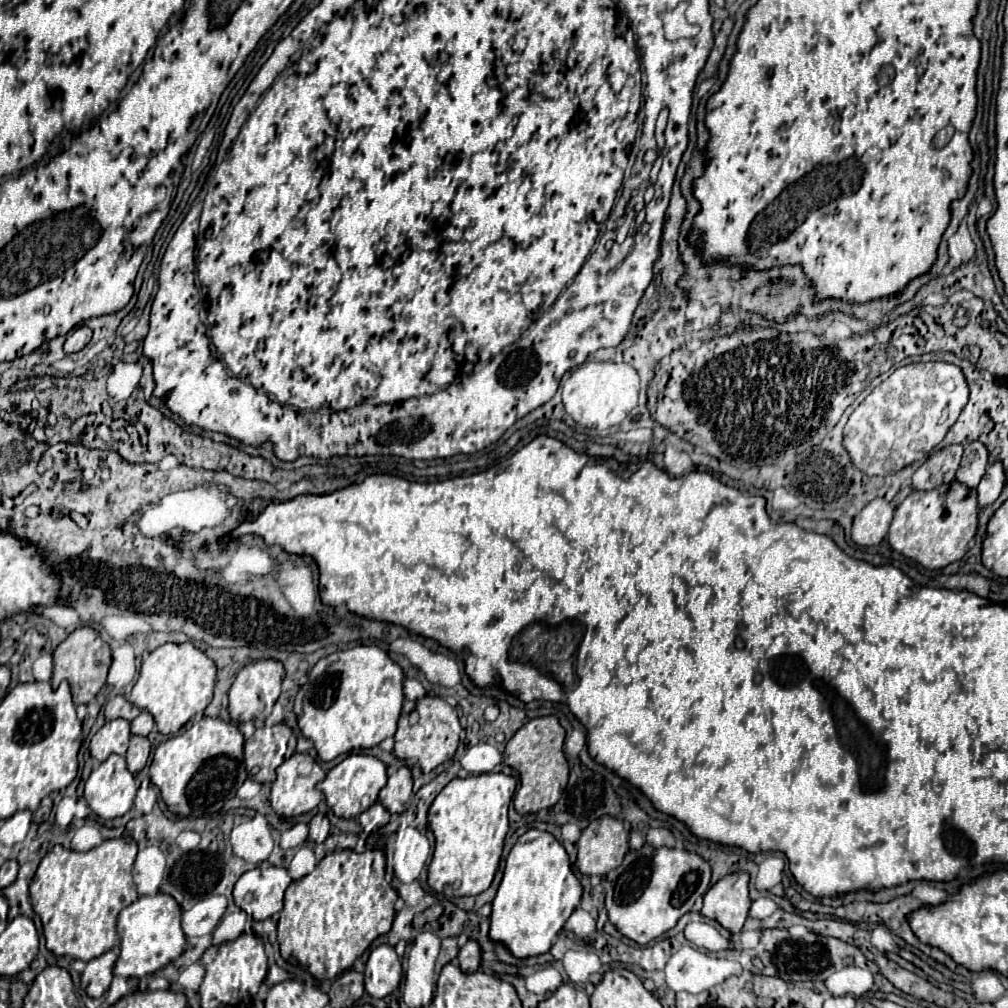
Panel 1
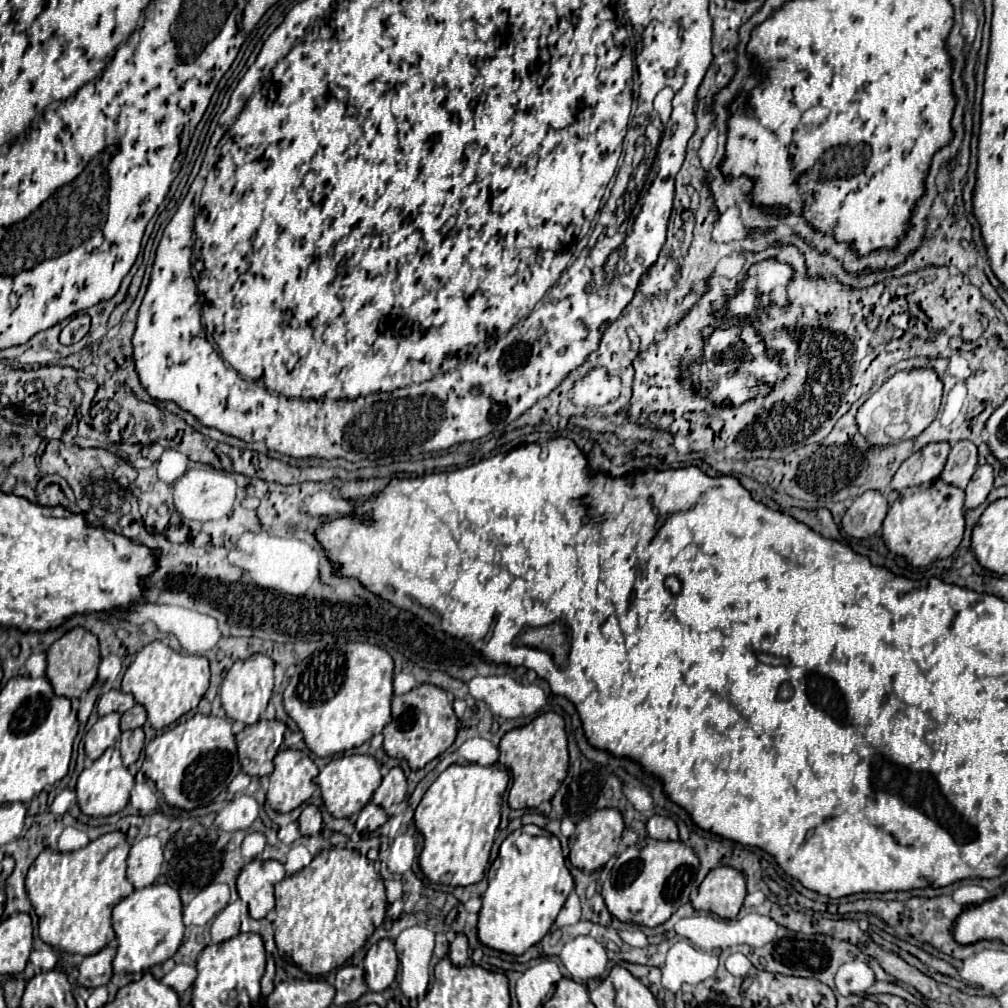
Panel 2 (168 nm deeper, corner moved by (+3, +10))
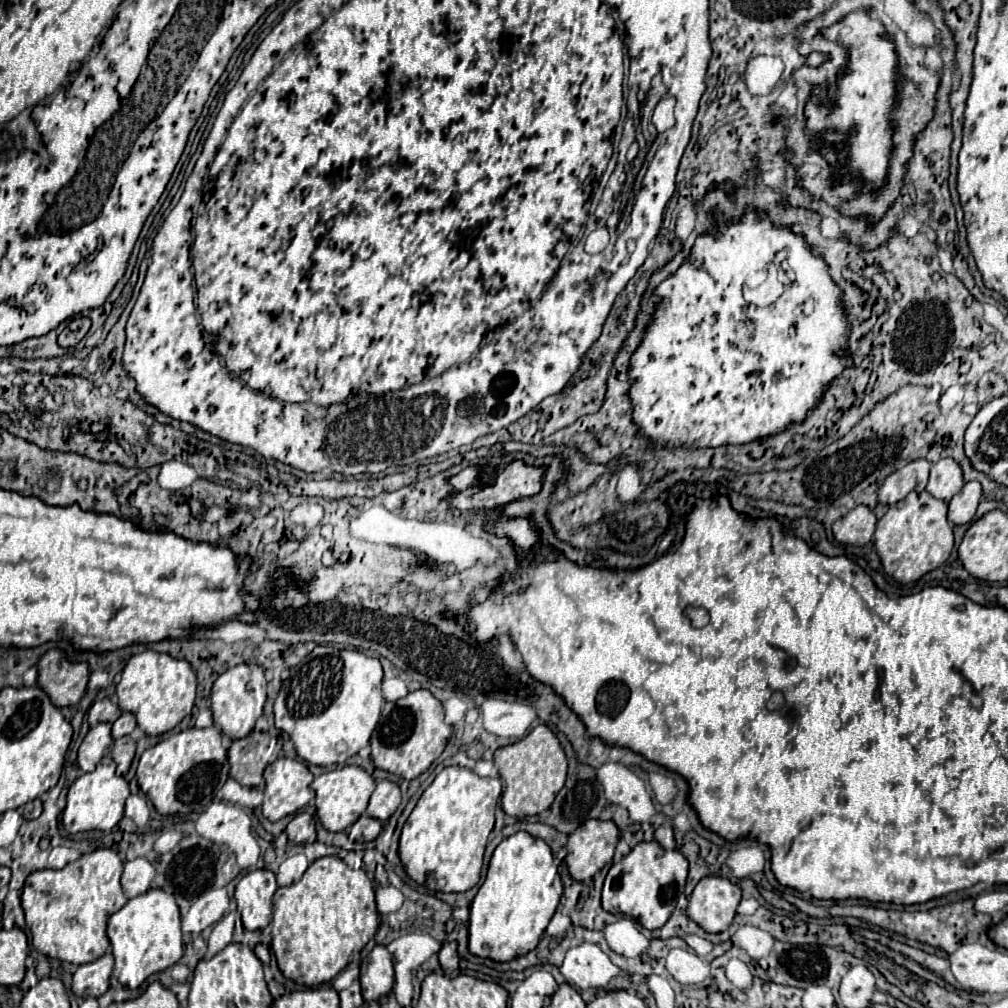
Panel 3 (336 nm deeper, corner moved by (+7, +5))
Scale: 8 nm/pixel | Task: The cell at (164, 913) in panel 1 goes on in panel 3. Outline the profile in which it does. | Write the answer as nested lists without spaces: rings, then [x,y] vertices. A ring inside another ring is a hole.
[[[148,889],[130,899],[108,919],[108,939],[114,951],[114,977],[128,989],[138,989],[150,975],[172,967],[184,955],[180,911],[174,895],[162,889]]]

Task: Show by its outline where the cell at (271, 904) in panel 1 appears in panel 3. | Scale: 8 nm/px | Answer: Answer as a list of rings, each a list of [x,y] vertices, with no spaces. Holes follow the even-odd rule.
[[[268,869],[248,871],[238,881],[236,903],[248,931],[264,929],[272,921],[272,895],[276,889],[276,875]]]

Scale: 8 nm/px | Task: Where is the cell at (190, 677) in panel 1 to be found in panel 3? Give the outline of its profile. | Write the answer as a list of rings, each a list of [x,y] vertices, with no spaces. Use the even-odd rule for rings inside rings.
[[[142,651],[132,655],[116,685],[118,705],[136,717],[138,727],[148,735],[162,735],[174,729],[186,715],[190,715],[196,697],[196,673],[188,661],[172,659],[166,653]]]

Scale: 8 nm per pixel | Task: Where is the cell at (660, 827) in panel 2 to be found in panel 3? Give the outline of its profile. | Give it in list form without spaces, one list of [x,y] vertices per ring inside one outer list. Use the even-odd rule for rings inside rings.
[[[668,825],[658,827],[656,833],[654,833],[654,839],[658,841],[658,845],[660,845],[662,849],[674,849],[674,847],[676,847],[674,831],[672,831],[672,827],[668,827]]]

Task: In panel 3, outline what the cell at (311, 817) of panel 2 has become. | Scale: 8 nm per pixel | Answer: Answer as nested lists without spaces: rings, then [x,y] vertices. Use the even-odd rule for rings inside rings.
[[[298,813],[286,827],[290,843],[314,843],[316,841],[316,821],[310,813]]]

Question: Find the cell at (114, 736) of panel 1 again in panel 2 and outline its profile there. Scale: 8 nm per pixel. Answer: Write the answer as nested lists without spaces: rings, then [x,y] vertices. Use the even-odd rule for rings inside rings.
[[[112,712],[108,716],[98,718],[98,722],[88,730],[84,736],[84,746],[86,746],[86,756],[90,760],[96,760],[104,754],[106,748],[118,746],[120,744],[120,714]]]

